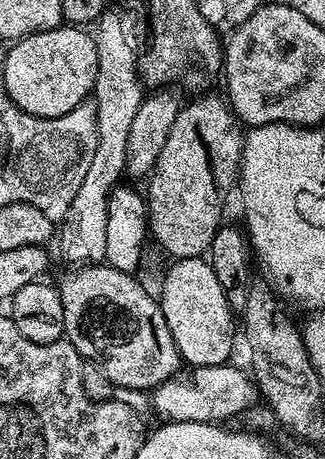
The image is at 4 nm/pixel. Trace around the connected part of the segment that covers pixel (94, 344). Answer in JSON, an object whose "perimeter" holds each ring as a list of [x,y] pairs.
{"perimeter":[[[81,264],[70,270],[73,271],[63,275],[59,281],[63,324],[65,338],[81,353],[82,359],[101,366],[114,387],[126,386],[144,392],[152,391],[181,370],[183,359],[175,344],[175,336],[171,336],[171,328],[167,328],[161,303],[136,282],[138,279],[134,275],[119,272],[108,264]]]}

